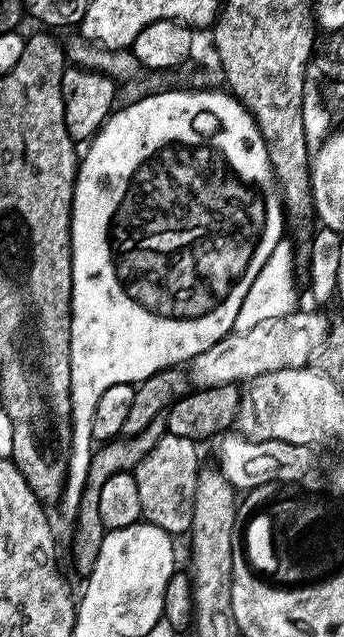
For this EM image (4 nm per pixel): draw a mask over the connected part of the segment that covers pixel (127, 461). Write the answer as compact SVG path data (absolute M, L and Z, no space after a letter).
M158 416L139 431L138 434L118 436L116 439L104 442L100 447L94 448L91 467L87 471L87 483L83 487L83 499L79 505L79 511L75 518L77 524L77 569L81 575L88 575L95 567L95 559L99 559L99 547L103 547L103 539L106 535L103 518L99 516L99 494L103 492L103 483L111 479L111 475L128 473L159 443L159 439L167 432L167 421L164 416Z

